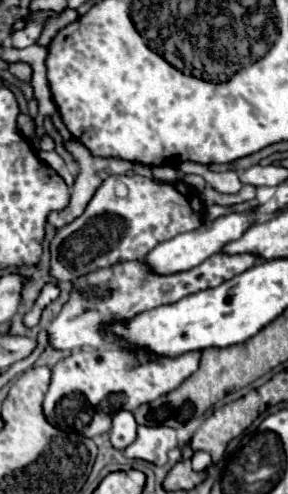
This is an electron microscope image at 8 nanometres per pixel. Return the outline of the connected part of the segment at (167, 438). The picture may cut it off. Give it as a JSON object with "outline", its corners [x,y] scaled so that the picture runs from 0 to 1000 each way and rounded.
{"outline":[[[479,864],[479,885],[431,909],[431,921],[451,929],[500,929],[535,941],[569,941],[583,933],[583,913],[611,901],[611,872],[590,864]]]}

